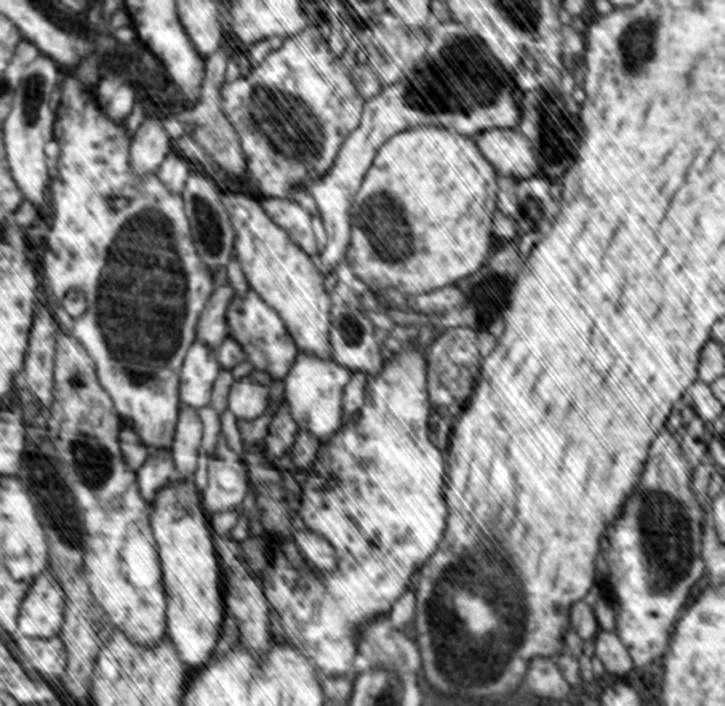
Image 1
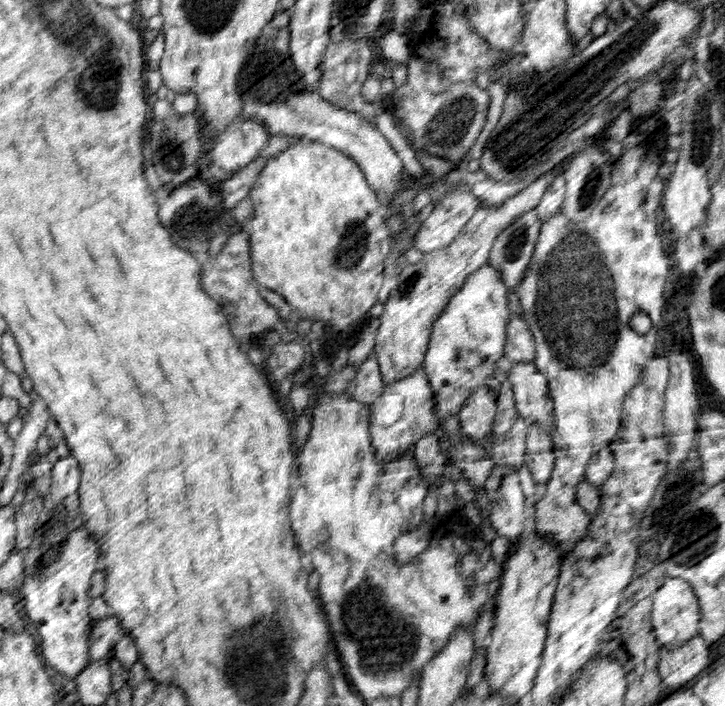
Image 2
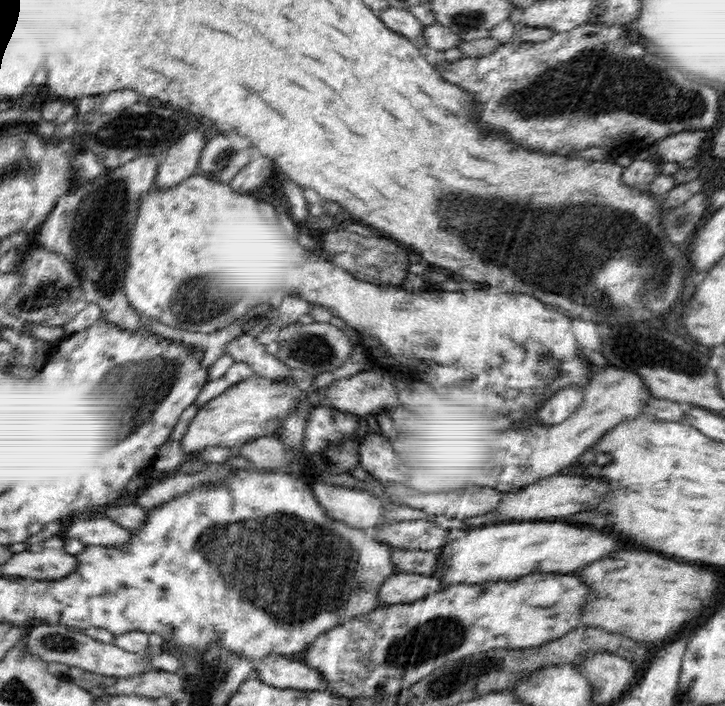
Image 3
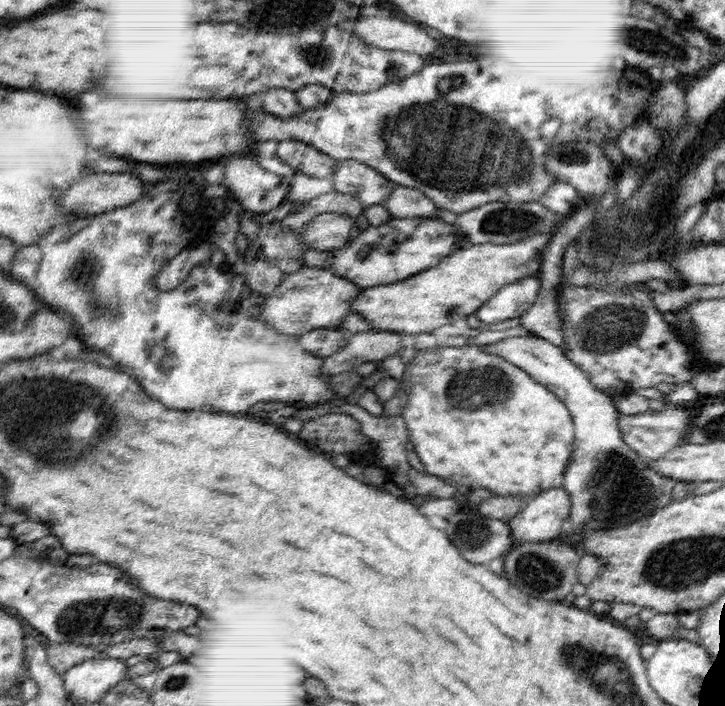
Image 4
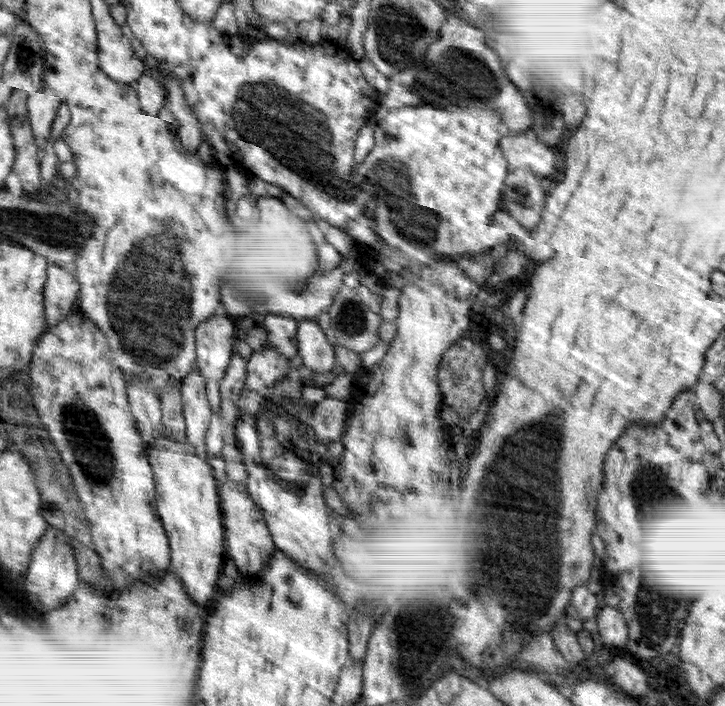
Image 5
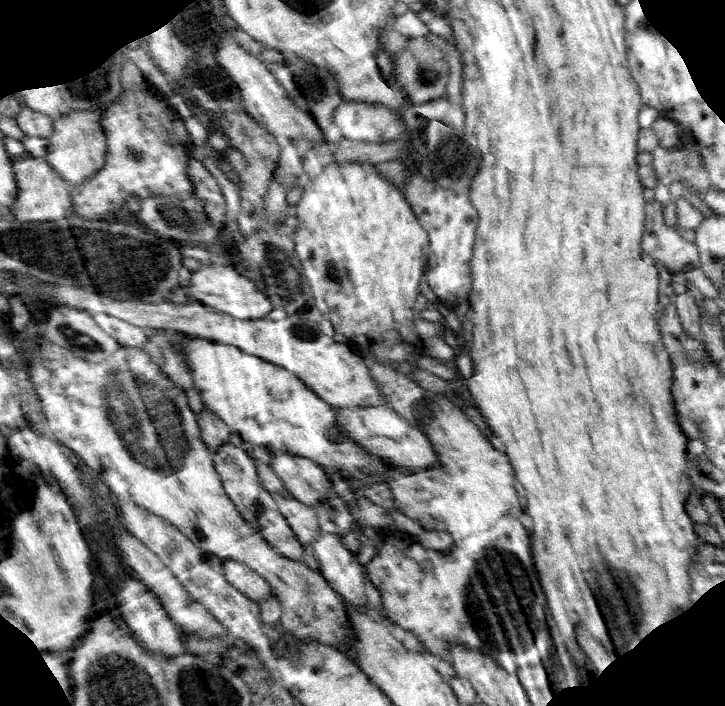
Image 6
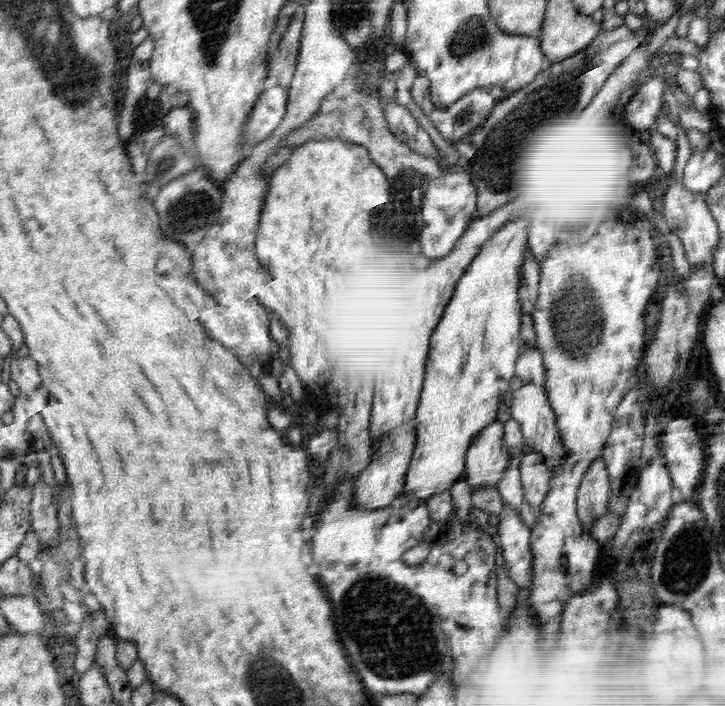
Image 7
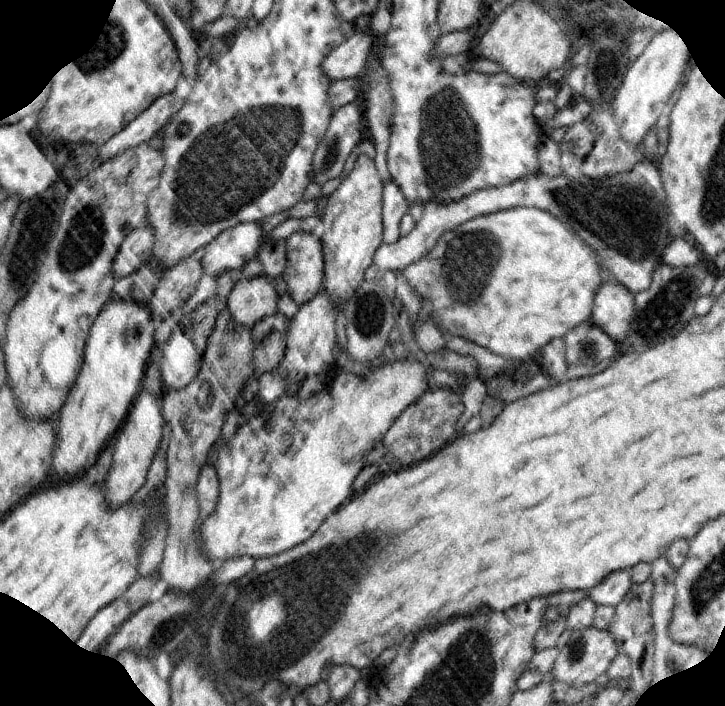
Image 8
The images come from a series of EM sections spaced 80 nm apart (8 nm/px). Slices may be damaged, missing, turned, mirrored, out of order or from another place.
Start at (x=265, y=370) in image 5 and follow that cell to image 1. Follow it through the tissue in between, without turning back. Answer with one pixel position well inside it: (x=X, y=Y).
(x=247, y=400)

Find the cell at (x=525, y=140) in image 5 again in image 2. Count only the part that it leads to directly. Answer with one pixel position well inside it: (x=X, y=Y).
(x=234, y=149)

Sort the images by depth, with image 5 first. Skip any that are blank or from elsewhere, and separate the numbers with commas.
5, 3, 8, 1, 4, 2, 6, 7

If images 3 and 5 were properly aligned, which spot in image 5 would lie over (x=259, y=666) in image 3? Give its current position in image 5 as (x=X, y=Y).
(x=60, y=275)

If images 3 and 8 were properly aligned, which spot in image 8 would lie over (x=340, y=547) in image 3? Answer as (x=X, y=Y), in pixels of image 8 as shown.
(x=217, y=210)

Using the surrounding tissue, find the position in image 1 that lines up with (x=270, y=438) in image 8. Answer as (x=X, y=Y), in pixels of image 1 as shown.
(x=340, y=469)

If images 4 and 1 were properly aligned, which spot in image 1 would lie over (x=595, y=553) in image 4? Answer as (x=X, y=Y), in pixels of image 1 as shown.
(x=523, y=85)

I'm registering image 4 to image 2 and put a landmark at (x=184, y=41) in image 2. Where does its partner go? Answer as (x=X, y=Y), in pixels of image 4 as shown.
(x=632, y=585)

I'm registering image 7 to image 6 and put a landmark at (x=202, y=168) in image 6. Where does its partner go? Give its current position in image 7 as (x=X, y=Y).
(x=421, y=77)

